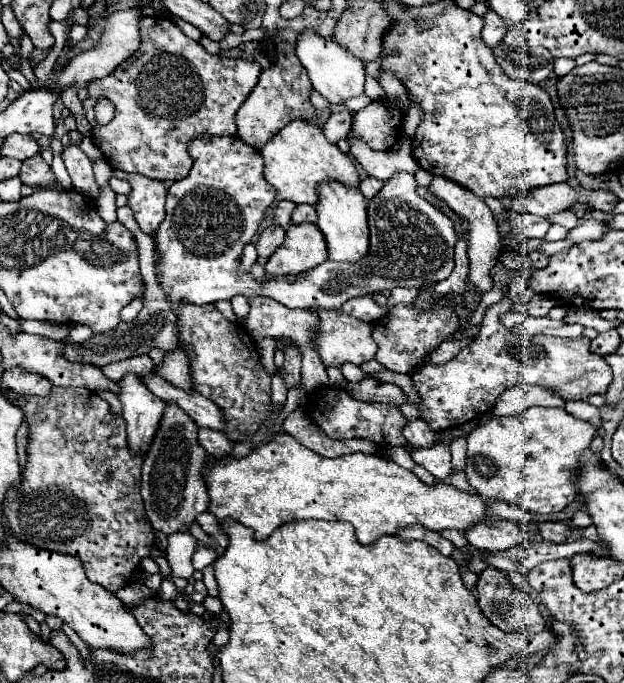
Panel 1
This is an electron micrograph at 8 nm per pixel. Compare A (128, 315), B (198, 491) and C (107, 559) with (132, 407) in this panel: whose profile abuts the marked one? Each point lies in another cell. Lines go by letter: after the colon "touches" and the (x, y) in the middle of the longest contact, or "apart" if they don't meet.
A: apart
B: touches (156, 431)
C: touches (126, 439)

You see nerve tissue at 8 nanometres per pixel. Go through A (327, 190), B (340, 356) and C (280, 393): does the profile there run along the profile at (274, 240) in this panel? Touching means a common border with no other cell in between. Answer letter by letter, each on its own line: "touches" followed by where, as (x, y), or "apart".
A: apart
B: apart
C: apart

